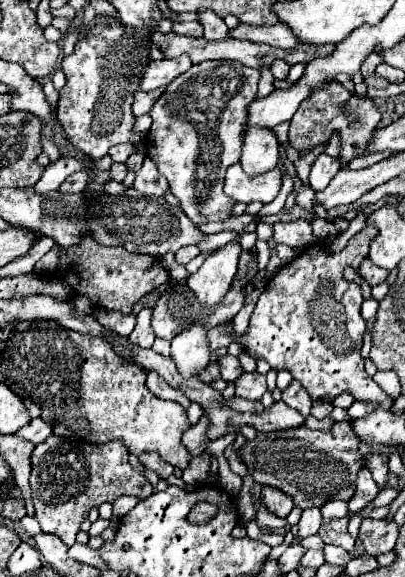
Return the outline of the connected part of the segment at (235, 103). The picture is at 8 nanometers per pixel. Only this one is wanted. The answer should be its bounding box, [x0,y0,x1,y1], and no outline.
[146,60,260,224]

